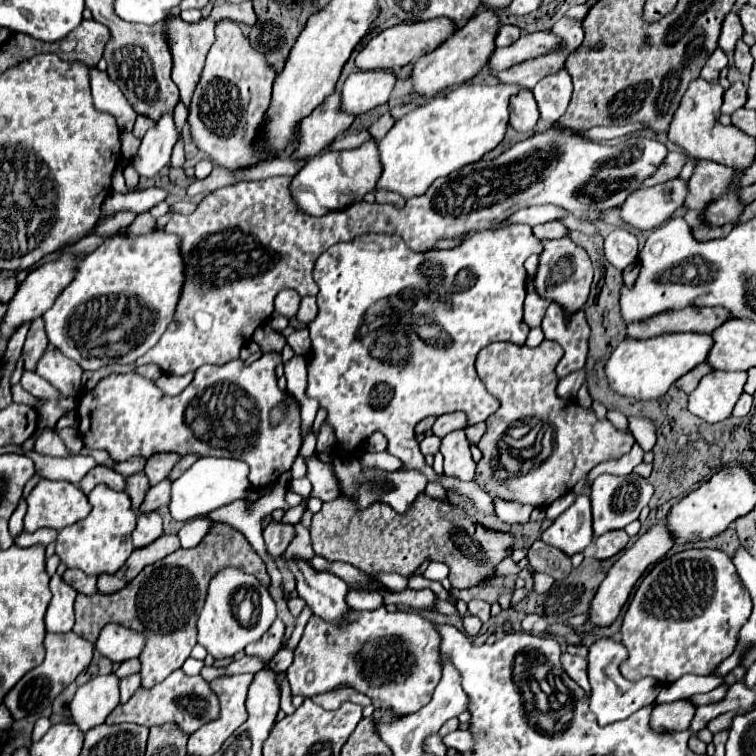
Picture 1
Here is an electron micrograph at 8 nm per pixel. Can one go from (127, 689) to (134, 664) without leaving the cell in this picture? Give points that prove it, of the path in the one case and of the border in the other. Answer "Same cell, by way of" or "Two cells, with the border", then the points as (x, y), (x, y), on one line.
Two cells, with the border (119, 679), (123, 679), (124, 677), (129, 677), (130, 675), (135, 675), (136, 673), (140, 672)

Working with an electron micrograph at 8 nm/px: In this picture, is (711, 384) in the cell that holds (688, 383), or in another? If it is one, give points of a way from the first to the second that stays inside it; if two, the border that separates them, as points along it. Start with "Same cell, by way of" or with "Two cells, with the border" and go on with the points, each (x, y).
Two cells, with the border (687, 394), (692, 393), (702, 380), (702, 377), (705, 377), (713, 370)

